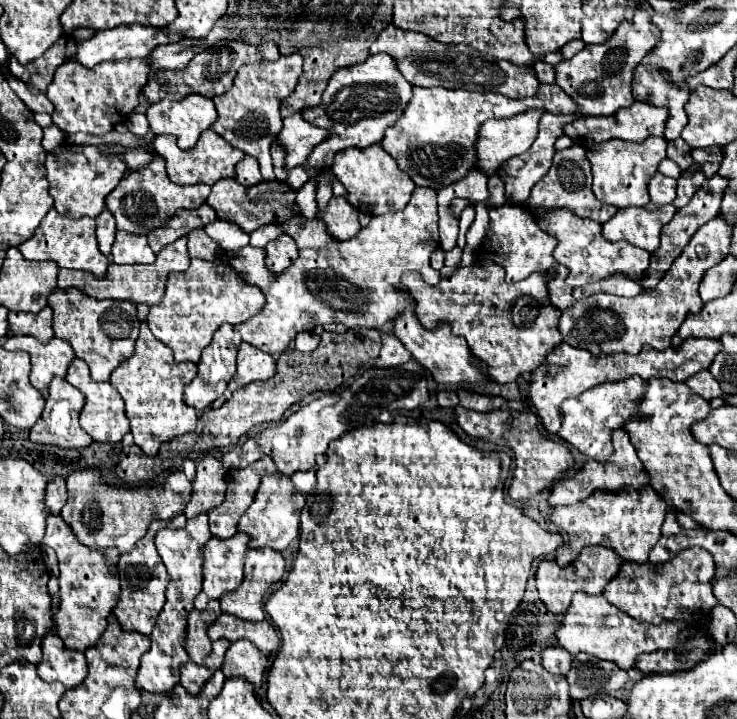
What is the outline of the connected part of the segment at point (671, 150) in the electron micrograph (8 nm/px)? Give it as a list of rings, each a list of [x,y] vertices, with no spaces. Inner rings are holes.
[[[674,139],[668,143],[668,157],[676,163],[680,163],[682,171],[686,171],[694,161],[690,157],[690,147],[682,139]]]

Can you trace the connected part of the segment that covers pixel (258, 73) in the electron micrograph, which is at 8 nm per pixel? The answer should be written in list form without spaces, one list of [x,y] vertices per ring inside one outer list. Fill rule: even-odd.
[[[282,55],[278,61],[260,61],[252,65],[240,67],[232,87],[224,95],[216,95],[214,105],[218,111],[218,119],[212,129],[224,137],[232,147],[240,149],[246,155],[252,155],[260,161],[260,171],[264,181],[276,179],[270,147],[282,129],[280,105],[294,91],[302,71],[300,55]]]

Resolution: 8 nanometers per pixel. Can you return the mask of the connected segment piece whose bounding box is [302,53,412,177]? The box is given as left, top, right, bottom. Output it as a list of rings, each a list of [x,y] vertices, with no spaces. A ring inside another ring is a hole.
[[[370,55],[360,65],[338,69],[328,81],[328,87],[322,95],[322,103],[318,107],[302,111],[304,119],[330,131],[330,139],[314,147],[312,155],[302,165],[302,169],[312,177],[332,167],[332,159],[338,151],[348,147],[368,147],[380,143],[384,131],[392,127],[392,123],[396,123],[396,119],[400,119],[400,115],[404,113],[404,107],[410,101],[410,97],[412,85],[404,79],[404,75],[400,75],[396,61],[390,55]]]

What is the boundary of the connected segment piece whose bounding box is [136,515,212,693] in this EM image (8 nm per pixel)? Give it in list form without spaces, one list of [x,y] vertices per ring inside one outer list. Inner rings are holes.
[[[198,515],[186,523],[182,529],[162,529],[156,535],[156,549],[162,557],[162,563],[168,569],[170,583],[166,591],[166,605],[158,615],[158,621],[150,633],[152,647],[142,655],[140,669],[136,675],[136,685],[142,691],[150,693],[166,693],[180,681],[180,665],[188,661],[188,653],[184,649],[184,633],[186,633],[186,617],[194,609],[194,597],[202,591],[202,563],[204,563],[204,543],[212,537],[208,529],[208,515]]]

